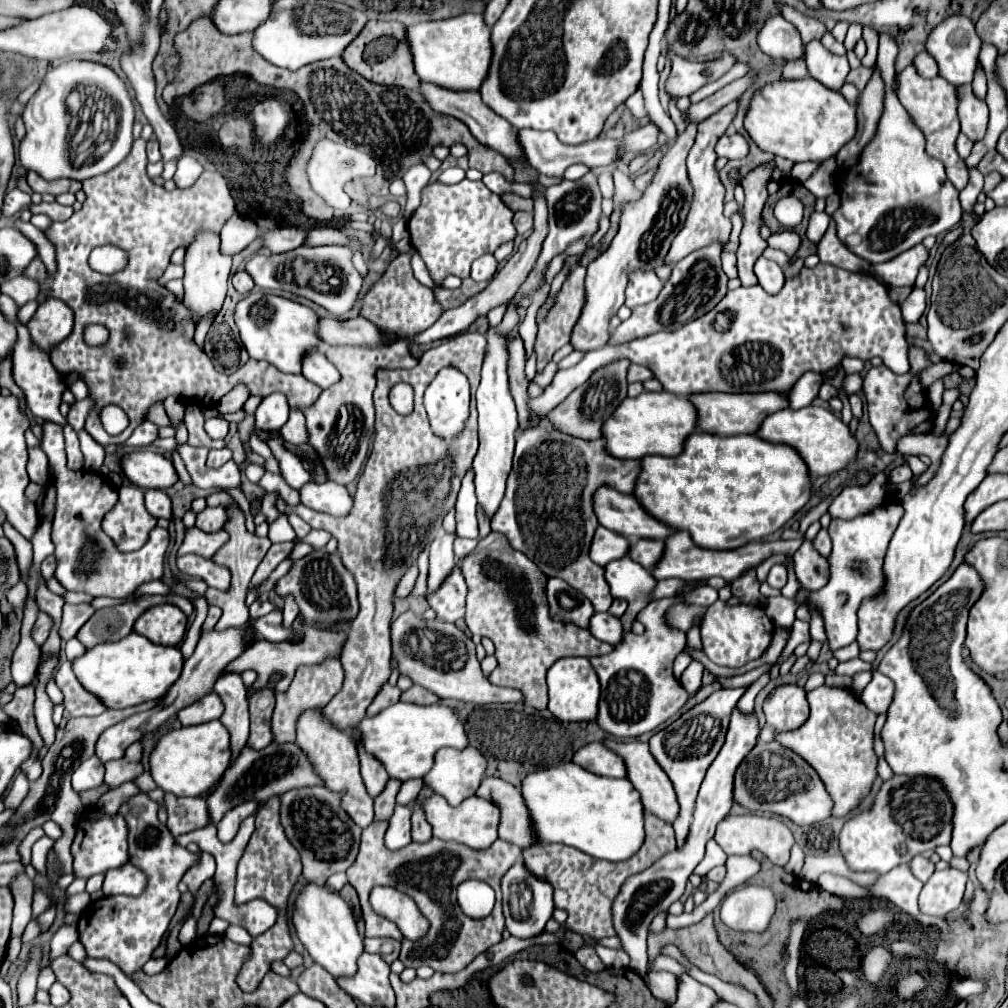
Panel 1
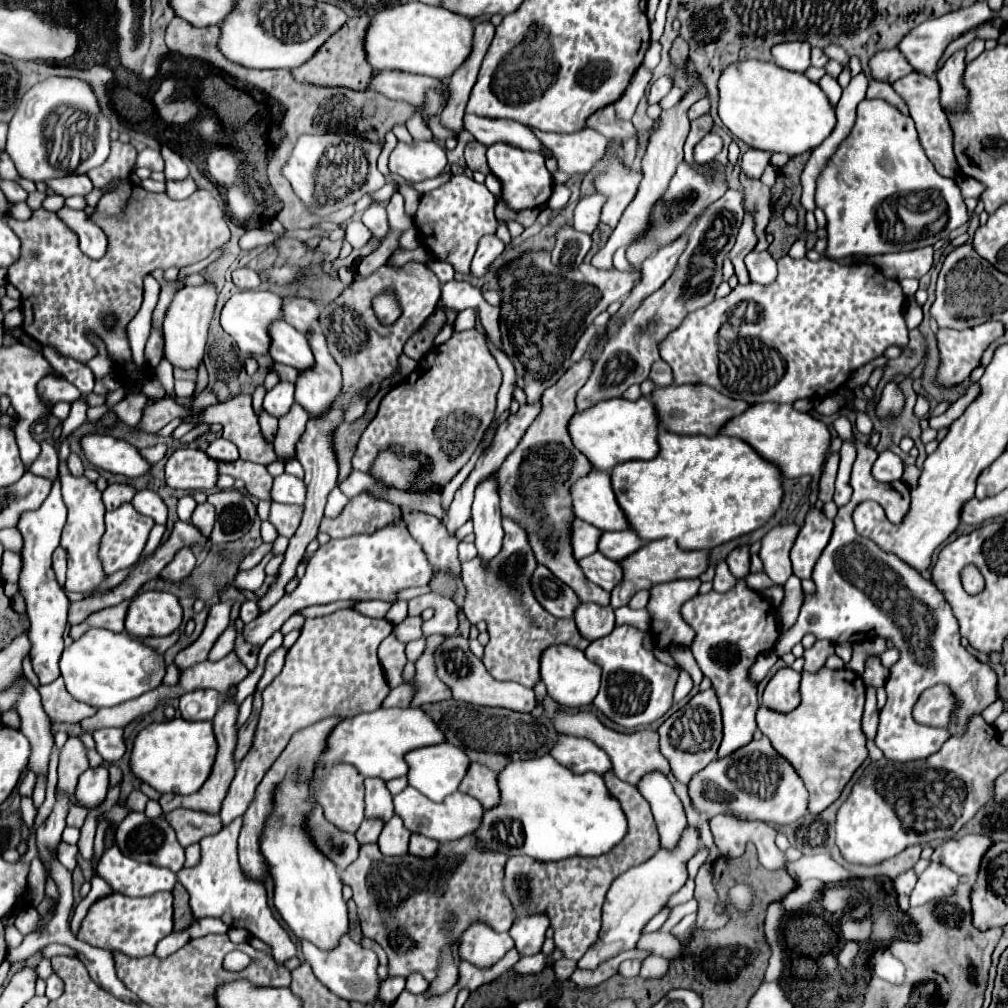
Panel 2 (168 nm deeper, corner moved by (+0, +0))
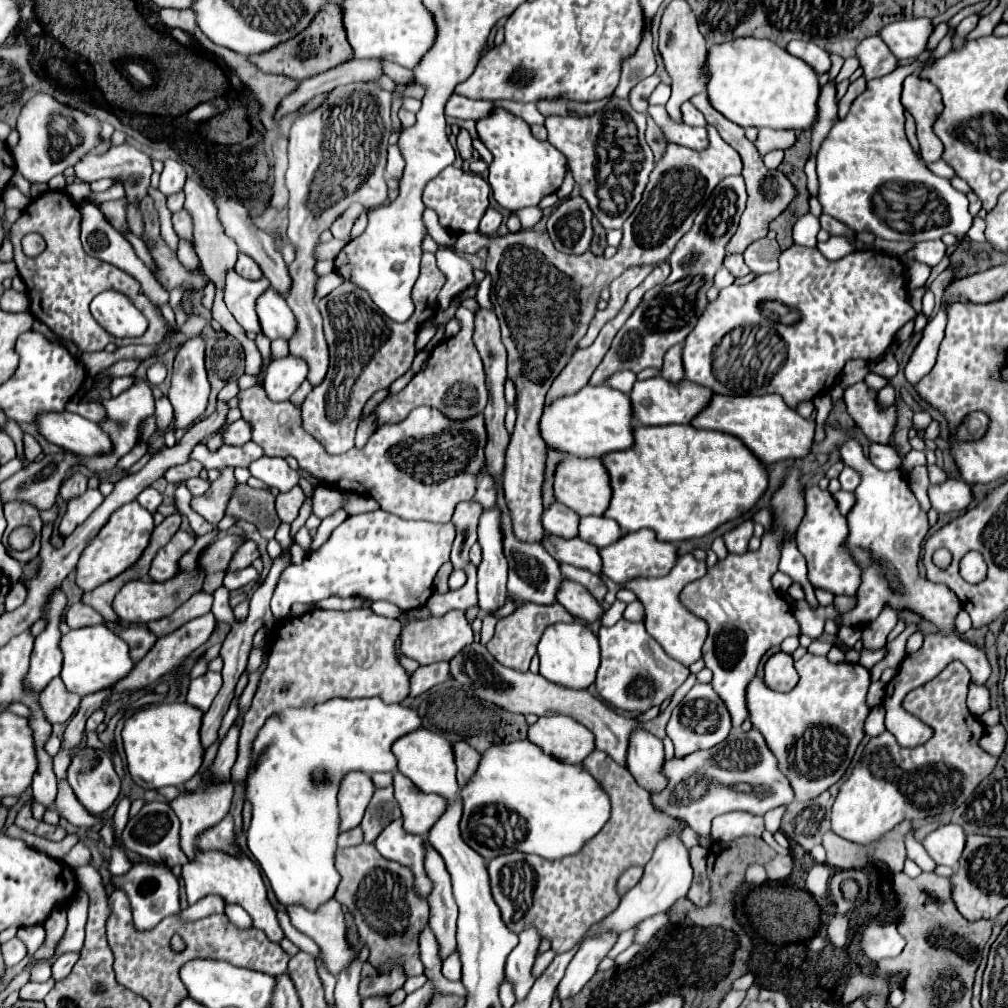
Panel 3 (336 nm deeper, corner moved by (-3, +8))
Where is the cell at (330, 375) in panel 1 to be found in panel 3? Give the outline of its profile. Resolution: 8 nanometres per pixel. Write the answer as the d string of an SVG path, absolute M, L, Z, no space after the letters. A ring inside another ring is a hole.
M268 287L266 293L258 297L256 313L262 333L270 339L290 339L296 331L296 319L284 301L284 295L274 293L272 287Z

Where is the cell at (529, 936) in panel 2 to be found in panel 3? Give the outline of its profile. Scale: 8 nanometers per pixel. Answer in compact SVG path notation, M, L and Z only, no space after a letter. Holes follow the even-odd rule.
M524 929L520 933L520 943L512 949L512 953L506 959L506 969L504 969L506 981L514 985L514 997L518 1001L522 1001L528 995L534 983L532 967L538 945L540 945L540 935L536 933L536 929Z

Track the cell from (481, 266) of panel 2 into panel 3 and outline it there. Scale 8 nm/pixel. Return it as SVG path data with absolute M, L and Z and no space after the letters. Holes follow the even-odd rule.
M490 207L490 209L484 213L482 221L480 221L480 231L482 231L484 235L494 235L494 233L498 231L500 223L502 223L502 215L500 215L496 209Z

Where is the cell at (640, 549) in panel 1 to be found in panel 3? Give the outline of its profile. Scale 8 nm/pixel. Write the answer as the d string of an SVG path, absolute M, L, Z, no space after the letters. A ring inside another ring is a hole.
M582 517L578 525L578 537L596 547L606 547L620 539L620 535L618 523L606 517Z

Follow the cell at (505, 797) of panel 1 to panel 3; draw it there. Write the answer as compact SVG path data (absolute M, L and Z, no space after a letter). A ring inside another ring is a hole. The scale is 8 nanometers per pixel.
M466 741L452 743L452 751L454 751L456 769L458 769L458 785L462 787L468 783L468 779L476 771L478 761L480 761L480 753L476 753L476 749L472 749Z

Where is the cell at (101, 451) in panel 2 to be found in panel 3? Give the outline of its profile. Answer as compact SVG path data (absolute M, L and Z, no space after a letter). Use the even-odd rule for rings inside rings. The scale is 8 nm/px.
M70 411L42 413L36 417L34 425L46 441L74 453L96 455L112 449L110 437L100 431L96 423L86 421L84 417Z

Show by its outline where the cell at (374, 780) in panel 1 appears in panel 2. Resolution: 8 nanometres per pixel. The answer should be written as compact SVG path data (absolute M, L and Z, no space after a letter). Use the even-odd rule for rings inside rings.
M379 777L365 779L365 815L383 817L385 821L393 815L393 795Z

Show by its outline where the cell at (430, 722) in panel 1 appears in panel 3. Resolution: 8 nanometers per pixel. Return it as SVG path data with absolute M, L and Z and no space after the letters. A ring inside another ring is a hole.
M332 699L312 707L284 709L268 717L252 741L254 763L244 785L244 801L252 805L252 819L246 837L248 849L260 863L282 905L302 903L308 909L316 909L334 897L340 883L340 875L334 867L336 839L340 833L336 805L340 781L350 771L364 771L370 775L378 771L394 771L396 757L390 751L392 743L418 727L422 727L422 721L416 711L398 703L386 705L380 699Z

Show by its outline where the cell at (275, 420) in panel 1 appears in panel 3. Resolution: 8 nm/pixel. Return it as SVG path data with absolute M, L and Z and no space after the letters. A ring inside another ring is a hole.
M286 355L268 365L264 375L264 389L272 401L288 401L290 395L306 379L308 365L304 359Z

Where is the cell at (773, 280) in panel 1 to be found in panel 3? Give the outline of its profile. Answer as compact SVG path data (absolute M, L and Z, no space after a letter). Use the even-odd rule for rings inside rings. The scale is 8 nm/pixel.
M764 237L764 239L756 241L756 243L750 243L742 255L744 255L746 265L756 275L762 275L762 273L772 273L772 271L778 269L780 253L782 253L782 249L778 247L776 239Z

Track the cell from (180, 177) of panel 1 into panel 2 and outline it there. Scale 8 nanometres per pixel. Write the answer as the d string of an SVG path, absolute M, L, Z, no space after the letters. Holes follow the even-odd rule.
M189 175L185 181L167 181L167 195L173 199L187 199L197 189L195 179Z

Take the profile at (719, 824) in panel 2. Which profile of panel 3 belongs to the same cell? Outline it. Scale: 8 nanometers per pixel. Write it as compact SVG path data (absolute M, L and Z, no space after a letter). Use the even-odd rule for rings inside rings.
M732 811L714 817L712 837L716 841L732 841L744 835L760 837L764 831L764 819L746 811Z

